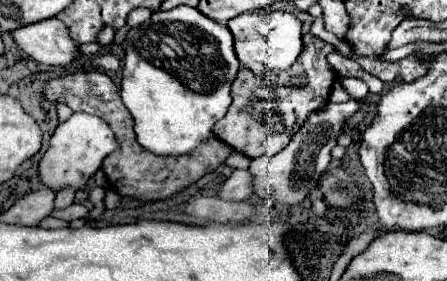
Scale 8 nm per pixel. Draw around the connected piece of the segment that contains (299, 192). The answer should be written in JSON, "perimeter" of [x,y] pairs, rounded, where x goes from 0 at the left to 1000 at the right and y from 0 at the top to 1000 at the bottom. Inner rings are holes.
{"perimeter":[[[785,352],[776,367],[732,367],[723,402],[700,402],[691,431],[660,473],[655,502],[620,552],[611,559],[575,559],[557,587],[557,616],[566,630],[566,673],[570,694],[579,694],[593,715],[615,715],[629,730],[664,730],[673,722],[696,673],[709,665],[714,630],[732,601],[740,573],[740,530],[754,516],[754,480],[767,473],[772,431],[803,395],[803,359]]]}

